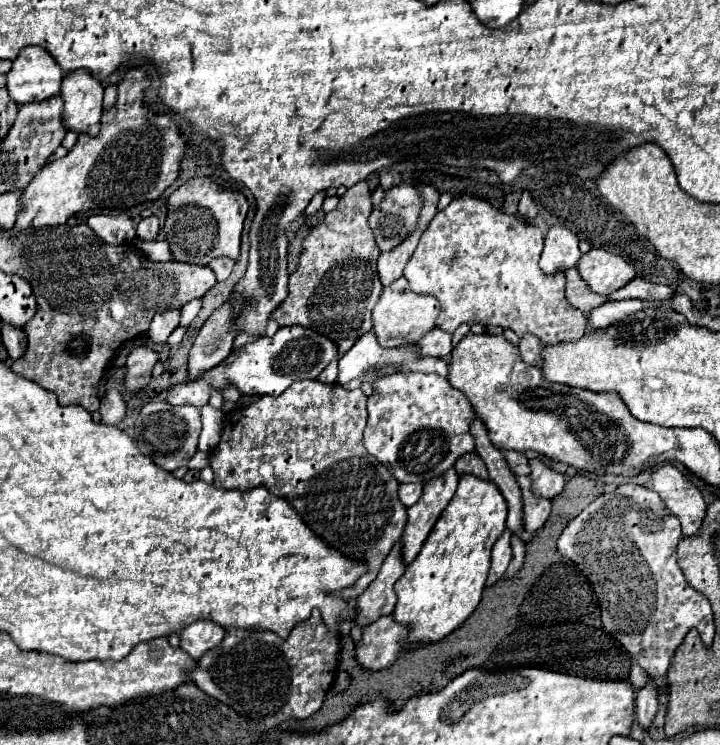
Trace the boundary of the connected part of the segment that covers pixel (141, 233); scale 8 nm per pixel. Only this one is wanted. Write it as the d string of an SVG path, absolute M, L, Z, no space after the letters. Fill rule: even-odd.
M152 215L152 217L146 217L138 223L136 227L136 235L138 239L144 239L144 241L152 241L156 235L158 235L158 229L160 229L160 223L158 219Z

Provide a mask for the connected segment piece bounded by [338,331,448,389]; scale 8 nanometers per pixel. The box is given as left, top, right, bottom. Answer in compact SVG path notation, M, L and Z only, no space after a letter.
M368 331L338 361L338 383L344 389L360 389L364 383L374 385L378 379L382 379L386 375L410 373L410 371L414 371L414 373L438 373L442 377L448 377L448 363L444 359L438 359L438 357L422 357L420 347L416 343L402 343L400 347L394 347L394 349L380 347L376 335L372 335L372 331Z

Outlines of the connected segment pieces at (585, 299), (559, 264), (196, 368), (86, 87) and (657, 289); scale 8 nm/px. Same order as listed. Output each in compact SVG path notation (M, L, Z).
M582 279L582 287L576 281L568 281L566 283L566 299L574 305L574 307L582 307L584 313L588 313L588 309L594 309L596 305L602 305L606 299L604 295L594 293L586 281Z
M562 225L550 227L544 241L542 257L540 257L540 269L546 275L566 273L568 269L576 267L580 257L582 253L578 249L578 237Z
M240 299L238 303L234 303L234 307L230 305L230 301L226 301L220 309L212 313L212 317L198 331L188 357L188 371L186 371L188 381L200 379L204 371L214 369L230 355L232 341L236 337L236 331L232 331L232 319L236 317L238 309Z
M72 71L62 79L62 121L68 131L96 135L102 115L102 83L88 71Z
M632 279L626 287L608 295L608 301L616 299L668 299L674 291L666 285L656 285L644 279Z

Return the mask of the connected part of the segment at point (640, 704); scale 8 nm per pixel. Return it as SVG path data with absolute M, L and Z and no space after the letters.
M652 677L646 679L646 685L636 693L636 721L648 729L658 711L658 687Z

